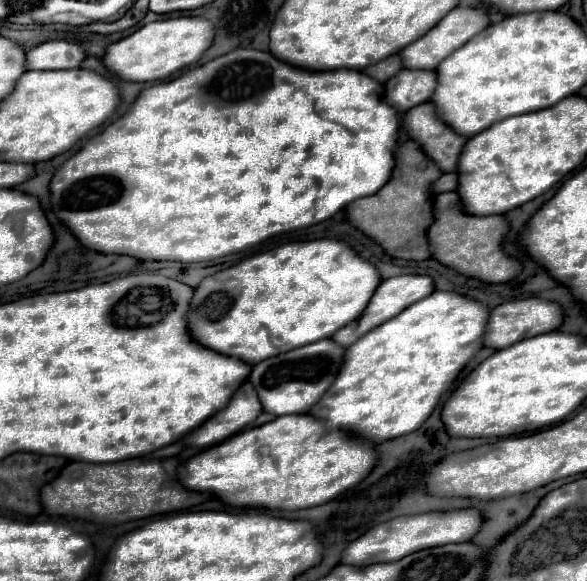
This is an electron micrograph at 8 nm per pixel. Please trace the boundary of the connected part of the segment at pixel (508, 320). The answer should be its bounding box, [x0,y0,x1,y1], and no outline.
[483,298,563,350]

